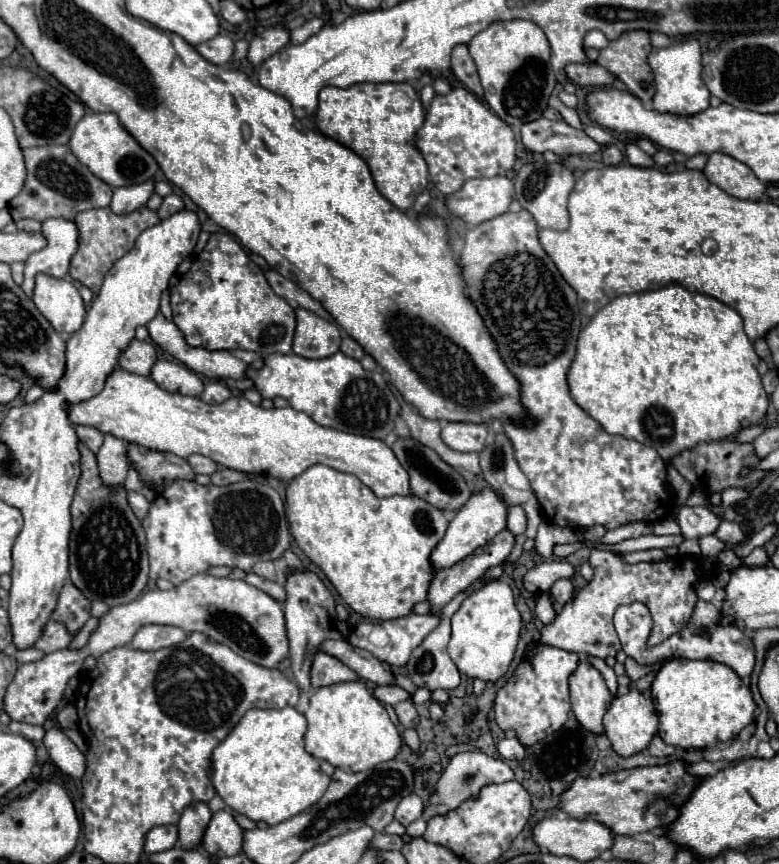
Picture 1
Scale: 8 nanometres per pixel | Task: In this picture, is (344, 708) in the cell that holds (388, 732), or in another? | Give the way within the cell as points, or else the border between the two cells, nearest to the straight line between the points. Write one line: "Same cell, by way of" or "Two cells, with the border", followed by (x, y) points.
Same cell, by way of (362, 728)

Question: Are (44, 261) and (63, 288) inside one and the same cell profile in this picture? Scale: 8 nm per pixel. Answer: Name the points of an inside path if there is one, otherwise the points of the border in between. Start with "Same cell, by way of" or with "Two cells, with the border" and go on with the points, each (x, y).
Two cells, with the border (31, 298), (33, 297), (33, 292), (35, 289), (36, 275), (43, 273), (55, 278), (68, 277)

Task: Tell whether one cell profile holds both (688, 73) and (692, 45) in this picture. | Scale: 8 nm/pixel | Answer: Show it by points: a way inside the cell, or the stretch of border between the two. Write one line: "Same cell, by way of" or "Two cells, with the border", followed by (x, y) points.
Same cell, by way of (691, 59)

